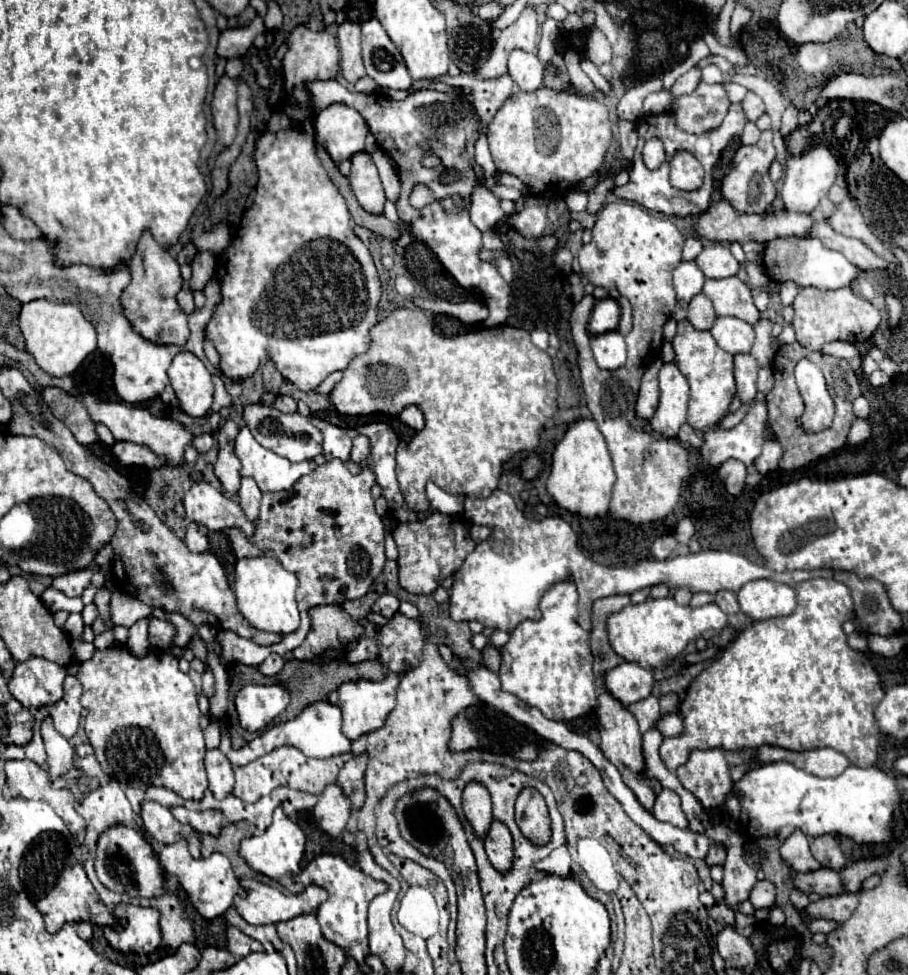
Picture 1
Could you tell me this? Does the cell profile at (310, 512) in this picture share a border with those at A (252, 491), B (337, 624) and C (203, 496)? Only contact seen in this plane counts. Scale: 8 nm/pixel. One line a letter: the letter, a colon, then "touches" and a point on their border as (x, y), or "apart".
A: touches (259, 507)
B: touches (325, 604)
C: touches (253, 531)

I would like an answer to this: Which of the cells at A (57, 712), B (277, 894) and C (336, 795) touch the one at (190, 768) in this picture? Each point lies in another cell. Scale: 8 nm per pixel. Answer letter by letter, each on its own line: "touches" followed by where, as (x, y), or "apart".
A: touches (81, 690)
B: apart
C: apart

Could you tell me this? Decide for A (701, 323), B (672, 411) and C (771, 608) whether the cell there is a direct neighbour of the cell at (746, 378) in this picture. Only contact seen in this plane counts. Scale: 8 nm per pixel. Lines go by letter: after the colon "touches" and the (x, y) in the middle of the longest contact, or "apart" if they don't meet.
A: apart
B: apart
C: apart

